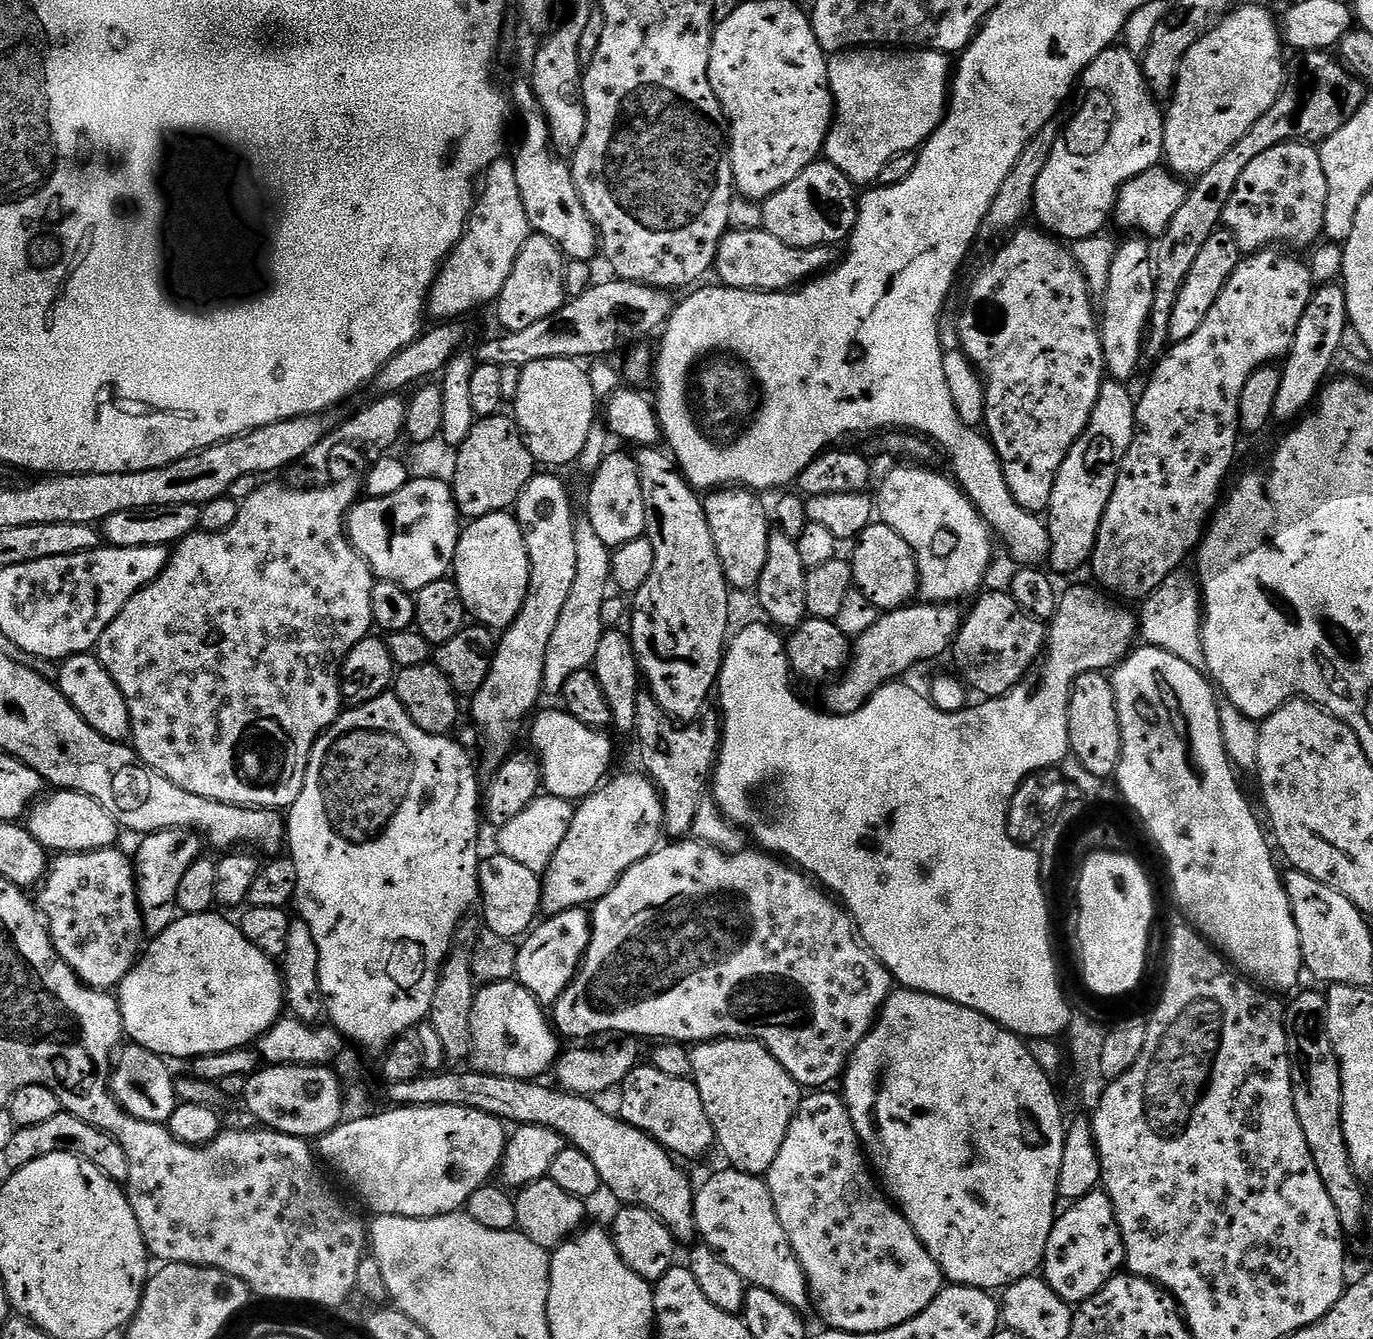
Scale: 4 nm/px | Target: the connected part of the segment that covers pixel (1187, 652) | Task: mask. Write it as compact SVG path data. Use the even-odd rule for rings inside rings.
M1191 571L1172 572L1139 605L1138 636L1149 648L1161 648L1166 654L1174 654L1174 658L1182 658L1182 662L1190 662L1190 666L1204 668L1204 643L1202 629L1202 593L1197 577Z

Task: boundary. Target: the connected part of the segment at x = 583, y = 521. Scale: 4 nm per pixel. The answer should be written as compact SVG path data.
M577 511L575 519L575 550L577 553L577 575L574 577L573 587L569 597L562 606L561 617L554 626L554 632L547 646L546 664L543 670L544 692L559 695L565 682L571 674L578 670L591 667L594 654L598 650L598 642L604 631L602 625L602 608L606 598L606 590L610 588L611 577L611 549L598 538L594 526L585 511Z

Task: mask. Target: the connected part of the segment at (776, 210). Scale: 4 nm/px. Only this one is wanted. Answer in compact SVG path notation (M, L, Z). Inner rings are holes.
M821 158L806 166L782 190L768 197L762 204L763 229L786 246L795 248L822 248L843 245L852 235L858 215L858 192L838 166Z

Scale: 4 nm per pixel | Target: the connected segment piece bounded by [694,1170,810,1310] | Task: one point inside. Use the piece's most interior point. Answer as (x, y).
(735, 1216)

